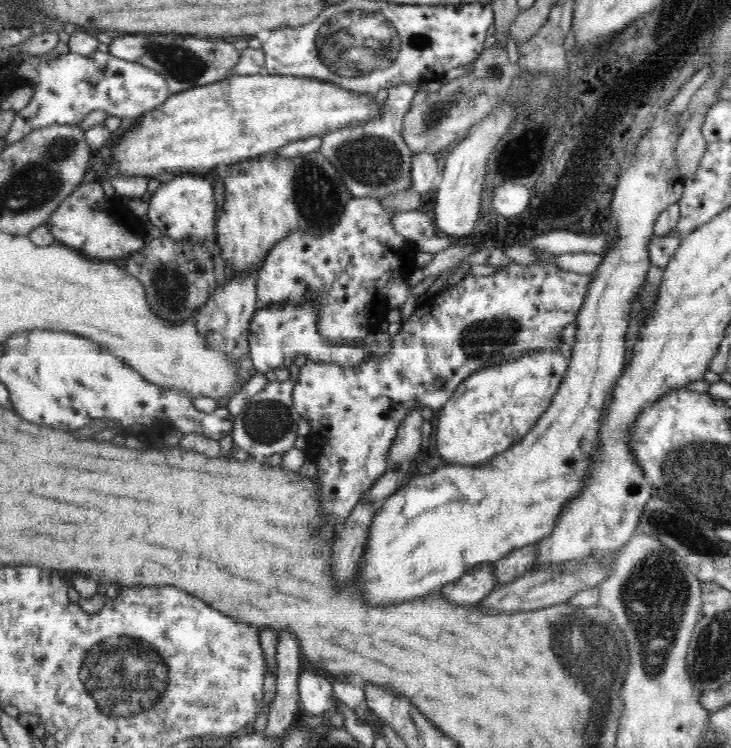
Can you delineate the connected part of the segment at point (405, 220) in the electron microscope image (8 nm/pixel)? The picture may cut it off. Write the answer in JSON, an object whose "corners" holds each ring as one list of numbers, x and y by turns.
{"corners":[[421,208,399,212,394,218,394,227,400,235,414,242,428,240,440,234,435,223,421,211]]}

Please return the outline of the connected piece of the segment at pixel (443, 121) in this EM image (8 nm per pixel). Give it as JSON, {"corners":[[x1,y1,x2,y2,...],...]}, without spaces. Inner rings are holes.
{"corners":[[495,45,484,49,471,62,471,70,466,75,442,82,438,91,427,93,423,102,413,105,406,112,402,139,412,152,436,153,446,149,450,142,462,140,476,122,486,118,506,98,515,76,514,64,508,60,507,46]]}

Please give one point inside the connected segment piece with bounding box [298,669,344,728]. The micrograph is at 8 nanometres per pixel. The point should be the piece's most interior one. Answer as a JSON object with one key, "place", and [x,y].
{"place":[316,694]}

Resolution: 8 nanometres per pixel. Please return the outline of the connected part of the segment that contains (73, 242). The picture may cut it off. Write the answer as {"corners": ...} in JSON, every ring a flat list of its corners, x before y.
{"corners":[[99,179,89,183,80,183,76,185,70,194,52,211,52,214,45,222,46,227,50,229,55,241,65,245,74,251,91,256,94,260,102,261,104,259,120,259,124,256,131,256,144,248,142,234,134,234,128,230,124,224,116,218,116,212,106,200,104,189]]}

